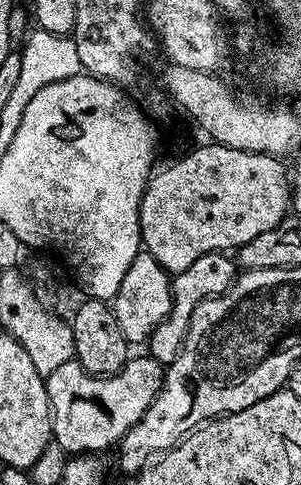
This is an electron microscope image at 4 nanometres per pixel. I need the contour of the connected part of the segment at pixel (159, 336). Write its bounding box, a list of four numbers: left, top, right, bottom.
[148,252,236,366]

